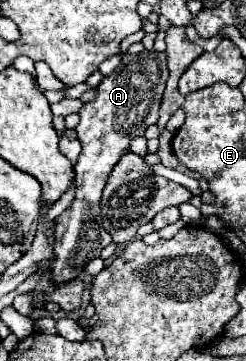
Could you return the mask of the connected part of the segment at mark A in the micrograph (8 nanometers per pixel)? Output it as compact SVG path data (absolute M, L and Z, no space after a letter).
M156 53L158 63L152 63L154 57L148 61L150 63L144 63L144 59L142 63L120 63L96 87L96 97L80 109L80 123L74 127L76 137L82 143L82 153L74 165L76 195L70 207L56 219L56 245L50 271L52 283L70 283L92 259L100 257L100 251L106 245L112 243L100 217L102 191L114 165L130 149L130 141L142 137L150 125L158 123L158 109L168 79L166 53Z

